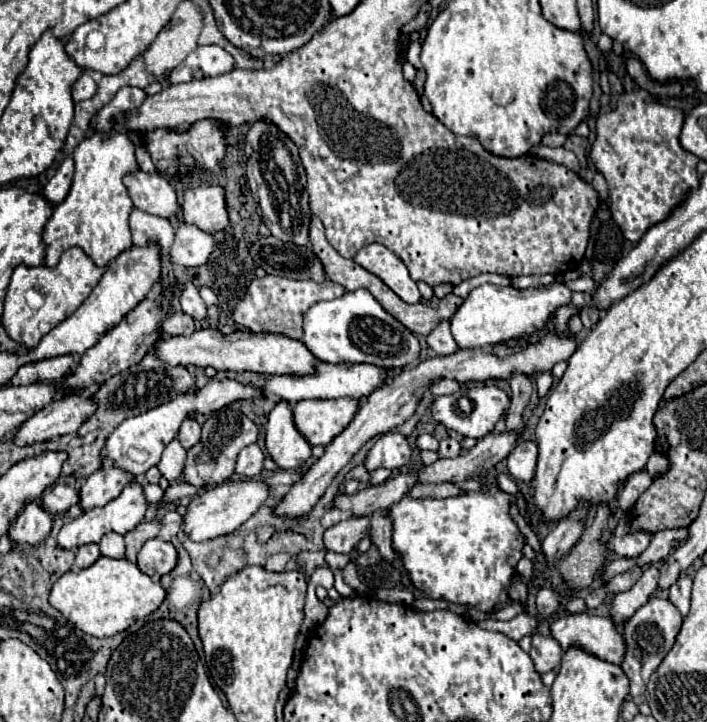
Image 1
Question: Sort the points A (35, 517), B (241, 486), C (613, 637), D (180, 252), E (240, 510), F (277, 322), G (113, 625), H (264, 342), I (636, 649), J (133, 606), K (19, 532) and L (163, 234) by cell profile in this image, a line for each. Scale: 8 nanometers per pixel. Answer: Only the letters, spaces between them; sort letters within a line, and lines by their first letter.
A K
B E
C
D
F
G J
H
I
L

